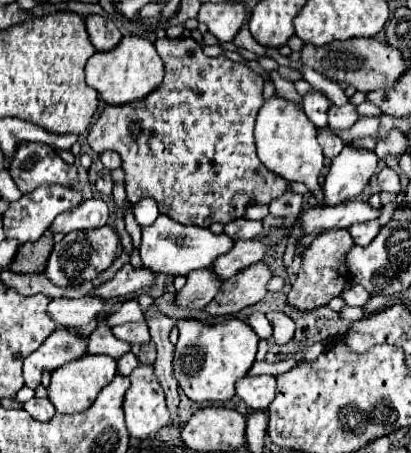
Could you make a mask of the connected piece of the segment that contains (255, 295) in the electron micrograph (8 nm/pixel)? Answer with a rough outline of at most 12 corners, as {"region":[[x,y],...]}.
{"region":[[265,261],[221,285],[205,307],[213,317],[237,313],[265,297]]}

